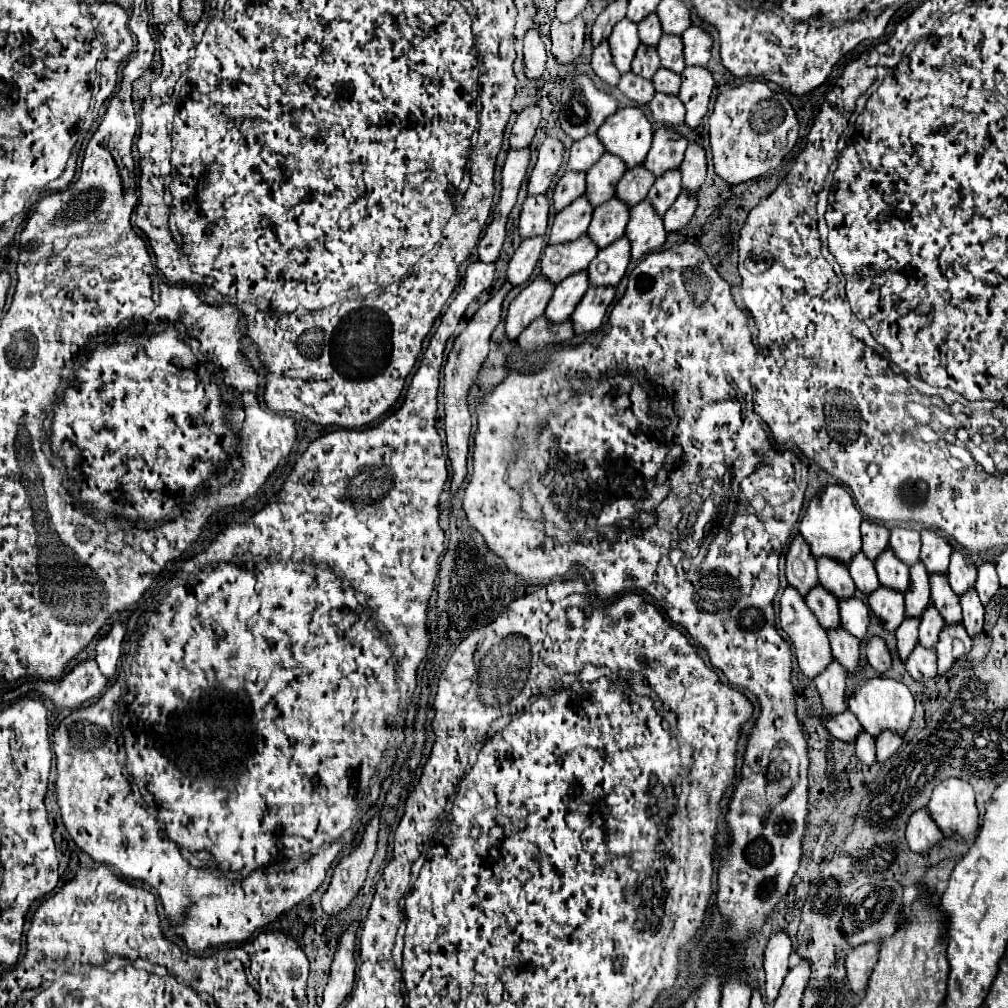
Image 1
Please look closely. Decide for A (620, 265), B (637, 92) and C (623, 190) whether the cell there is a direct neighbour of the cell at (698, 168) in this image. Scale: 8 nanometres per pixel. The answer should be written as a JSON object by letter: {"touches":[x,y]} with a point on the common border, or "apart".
{"A":"apart","B":"apart","C":"apart"}

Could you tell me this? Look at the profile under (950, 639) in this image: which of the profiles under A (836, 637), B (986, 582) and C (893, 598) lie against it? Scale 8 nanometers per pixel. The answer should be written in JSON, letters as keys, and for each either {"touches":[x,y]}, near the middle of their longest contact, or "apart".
{"A":"apart","B":"apart","C":"apart"}

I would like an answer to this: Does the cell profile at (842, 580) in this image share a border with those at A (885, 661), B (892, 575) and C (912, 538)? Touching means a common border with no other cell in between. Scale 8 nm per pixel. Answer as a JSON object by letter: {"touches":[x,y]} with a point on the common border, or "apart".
{"A":"apart","B":"apart","C":"apart"}

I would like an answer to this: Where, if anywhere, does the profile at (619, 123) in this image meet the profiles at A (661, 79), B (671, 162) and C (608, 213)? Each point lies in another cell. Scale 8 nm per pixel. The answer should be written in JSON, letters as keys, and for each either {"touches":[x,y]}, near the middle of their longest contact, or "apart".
{"A":"apart","B":{"touches":[650,145]},"C":"apart"}

